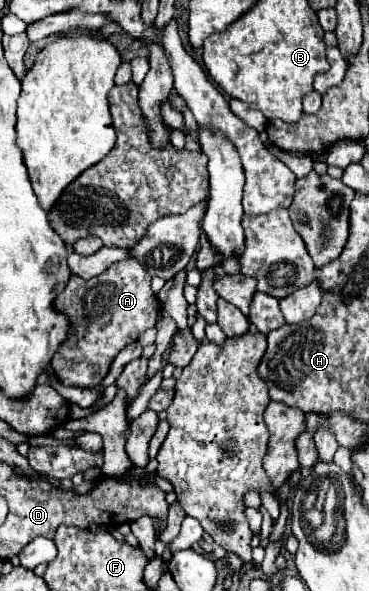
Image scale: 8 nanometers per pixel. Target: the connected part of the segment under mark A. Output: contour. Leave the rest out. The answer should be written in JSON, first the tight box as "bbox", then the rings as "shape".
{"bbox":[53,258,161,388],"shape":[[[135,258],[117,262],[89,280],[71,276],[65,290],[55,298],[55,306],[69,314],[71,338],[55,354],[53,370],[65,386],[79,388],[97,386],[119,350],[133,344],[147,328],[155,328],[161,314],[161,302],[151,290],[151,276]]]}

